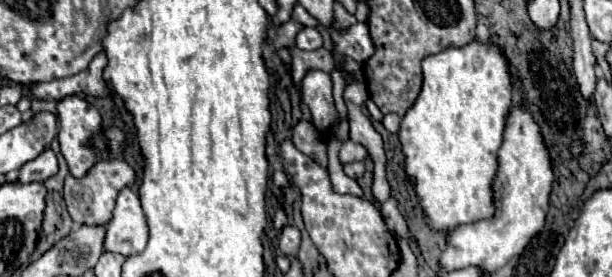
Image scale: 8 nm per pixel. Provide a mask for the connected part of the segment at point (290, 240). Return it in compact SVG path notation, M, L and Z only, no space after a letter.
M285 226L281 232L281 238L279 238L279 250L287 258L293 258L299 250L299 244L301 244L301 232L295 226Z

